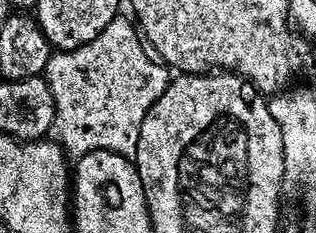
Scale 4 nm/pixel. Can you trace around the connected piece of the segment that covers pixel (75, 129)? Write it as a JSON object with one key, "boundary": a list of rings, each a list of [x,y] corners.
{"boundary":[[[125,16],[114,17],[96,39],[80,47],[51,52],[46,64],[44,76],[54,100],[52,133],[71,158],[101,149],[134,158],[140,123],[172,79],[171,70],[152,56],[135,22]]]}

